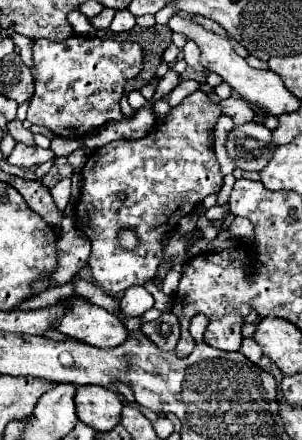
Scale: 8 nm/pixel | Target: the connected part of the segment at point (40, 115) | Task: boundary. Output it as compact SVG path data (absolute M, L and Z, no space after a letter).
M71 36L63 42L39 38L33 44L35 94L27 120L49 128L55 136L85 138L107 122L123 118L119 100L125 82L141 72L143 52L137 42L117 42L87 36Z

